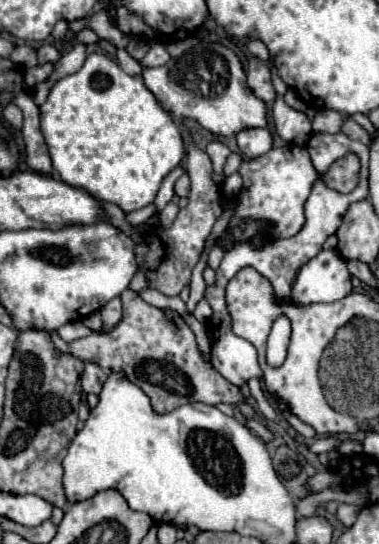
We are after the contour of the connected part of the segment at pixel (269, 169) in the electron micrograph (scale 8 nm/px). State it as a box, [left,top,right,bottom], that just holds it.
[225,146,317,238]

